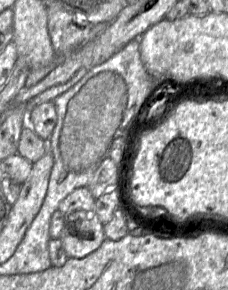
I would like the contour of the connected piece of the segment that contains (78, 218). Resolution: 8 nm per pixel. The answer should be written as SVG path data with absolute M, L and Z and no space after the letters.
M72 212L67 220L72 221L73 227L65 230L64 226L59 239L68 258L84 258L97 250L106 239L104 224L95 212Z

